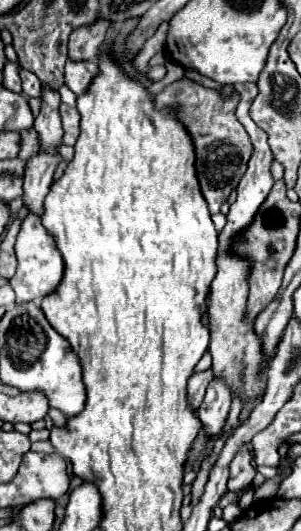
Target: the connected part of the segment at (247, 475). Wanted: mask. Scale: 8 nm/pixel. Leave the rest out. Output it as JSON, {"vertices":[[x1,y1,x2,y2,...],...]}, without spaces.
{"vertices":[[250,442,242,444,240,450,234,454,230,462,230,478,228,478,228,490,236,492,240,488,246,488,254,480,254,468,252,468,252,454,250,454]]}

